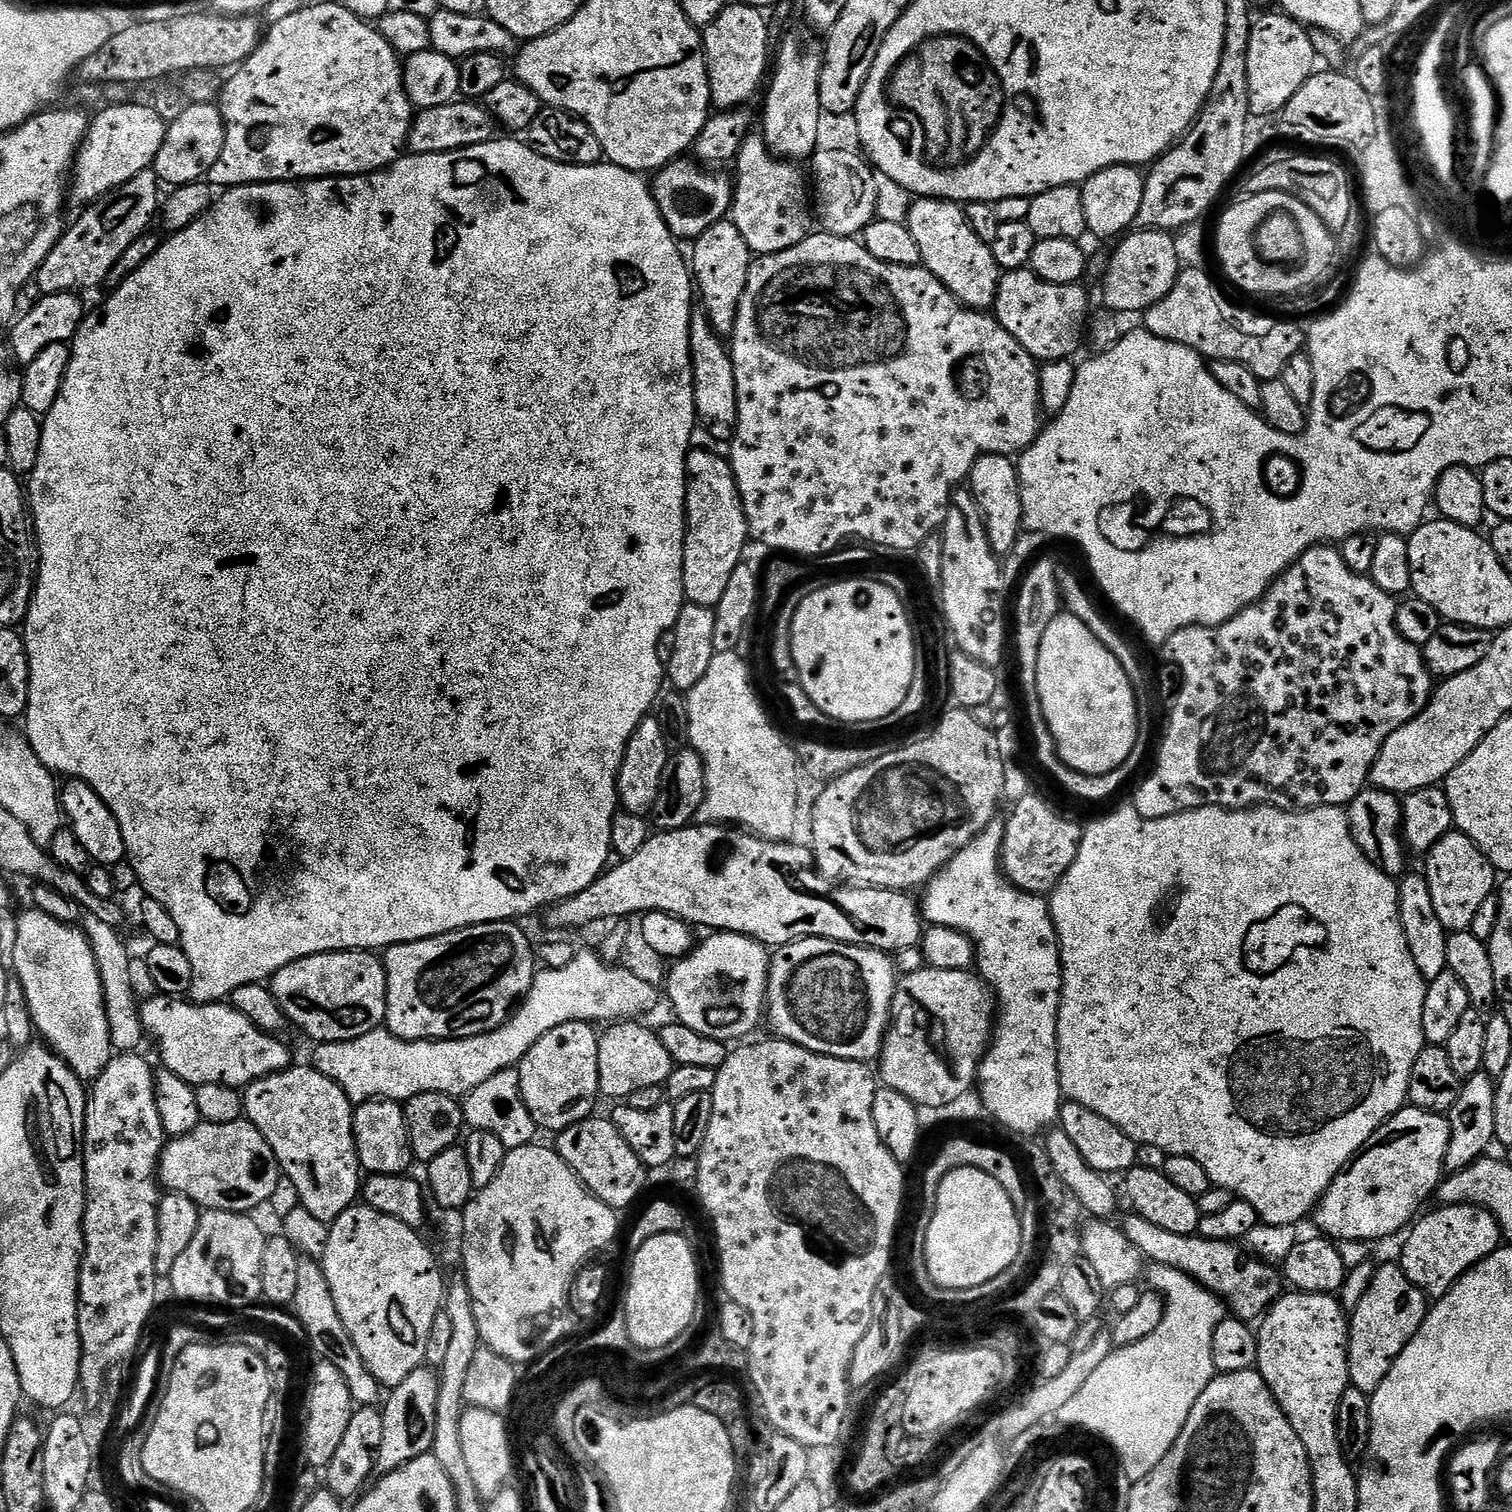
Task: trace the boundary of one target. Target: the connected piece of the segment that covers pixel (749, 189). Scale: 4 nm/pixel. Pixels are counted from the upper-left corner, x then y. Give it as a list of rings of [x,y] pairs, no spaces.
[[[752,134],[747,137],[744,145],[740,147],[740,153],[734,161],[734,187],[732,190],[732,206],[730,219],[734,226],[738,226],[738,234],[746,238],[746,246],[754,254],[769,256],[775,252],[786,250],[790,246],[798,246],[809,234],[808,228],[808,200],[810,204],[810,188],[800,177],[800,172],[795,163],[782,160],[773,156],[768,147],[764,145],[764,137],[760,134]]]

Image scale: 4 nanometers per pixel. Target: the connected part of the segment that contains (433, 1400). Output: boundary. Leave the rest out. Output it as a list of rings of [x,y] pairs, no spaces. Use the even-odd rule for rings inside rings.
[[[421,1366],[406,1374],[398,1386],[387,1393],[382,1404],[382,1446],[378,1446],[376,1472],[383,1474],[406,1466],[419,1456],[431,1453],[434,1442],[434,1414],[438,1414],[440,1377],[431,1367]]]

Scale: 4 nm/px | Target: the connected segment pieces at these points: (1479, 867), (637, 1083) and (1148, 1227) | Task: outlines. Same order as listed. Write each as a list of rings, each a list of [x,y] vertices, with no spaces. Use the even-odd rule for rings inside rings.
[[[1459,830],[1446,833],[1423,860],[1422,874],[1430,886],[1430,898],[1434,901],[1438,922],[1442,922],[1445,932],[1449,934],[1469,931],[1474,914],[1478,914],[1478,906],[1494,895],[1498,884],[1496,869],[1482,854],[1482,850],[1478,850],[1475,842]]]
[[[616,1022],[605,1032],[599,1033],[600,1041],[598,1042],[598,1082],[600,1083],[600,1096],[616,1100],[612,1102],[624,1102],[634,1090],[646,1090],[646,1086],[662,1086],[672,1073],[673,1062],[670,1054],[662,1047],[659,1035],[652,1032],[644,1025],[644,1022]]]
[[[1128,1214],[1122,1224],[1122,1231],[1124,1236],[1136,1246],[1143,1259],[1153,1265],[1166,1265],[1167,1268],[1186,1273],[1201,1284],[1201,1287],[1219,1296],[1239,1320],[1257,1321],[1281,1295],[1282,1278],[1277,1269],[1275,1272],[1272,1269],[1275,1267],[1256,1258],[1244,1262],[1243,1254],[1237,1249],[1239,1247],[1233,1243],[1203,1240],[1199,1234],[1195,1236],[1170,1234],[1170,1230],[1162,1230],[1135,1214]]]

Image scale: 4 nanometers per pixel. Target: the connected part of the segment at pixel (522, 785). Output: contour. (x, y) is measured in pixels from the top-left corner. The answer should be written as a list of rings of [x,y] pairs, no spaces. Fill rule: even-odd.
[[[493,138],[493,139],[491,139],[491,140],[488,140],[488,141],[486,141],[486,142],[485,142],[485,143],[484,143],[484,144],[480,144],[480,145],[472,145],[472,146],[470,146],[470,147],[469,147],[469,148],[464,148],[464,149],[456,149],[456,150],[454,150],[454,151],[453,151],[453,152],[446,152],[446,153],[434,153],[434,154],[416,154],[416,155],[411,155],[411,154],[404,154],[404,155],[401,155],[401,157],[400,157],[400,159],[398,159],[398,160],[396,160],[396,161],[394,161],[394,163],[393,163],[393,164],[392,164],[392,165],[391,165],[391,166],[389,166],[389,168],[384,168],[384,169],[382,169],[382,170],[381,170],[381,172],[373,172],[373,173],[371,173],[371,176],[370,176],[370,178],[369,178],[369,177],[368,177],[368,176],[326,176],[326,177],[323,177],[323,178],[317,178],[317,179],[314,179],[314,180],[301,180],[301,181],[299,181],[299,182],[277,182],[277,183],[275,183],[275,184],[243,184],[243,185],[242,185],[242,186],[238,186],[238,187],[237,187],[237,188],[230,188],[230,189],[227,189],[227,191],[225,191],[225,192],[224,192],[224,193],[223,193],[223,195],[221,195],[221,196],[224,196],[224,197],[222,197],[222,198],[221,198],[221,200],[220,200],[220,197],[219,197],[219,199],[217,199],[217,200],[216,200],[216,201],[215,201],[215,203],[213,203],[213,205],[212,205],[212,207],[211,207],[211,208],[209,208],[209,209],[208,209],[208,211],[207,211],[207,212],[205,212],[205,213],[204,213],[204,215],[202,215],[202,216],[199,216],[199,217],[198,217],[198,218],[197,218],[197,219],[196,219],[196,221],[195,221],[195,222],[194,222],[194,223],[193,223],[193,224],[191,224],[191,225],[190,225],[190,226],[186,226],[186,227],[185,227],[185,228],[183,228],[183,229],[182,229],[182,230],[181,230],[181,231],[180,231],[180,232],[174,232],[174,233],[171,233],[171,235],[169,235],[169,236],[168,236],[168,237],[167,237],[167,239],[168,239],[168,241],[166,241],[166,242],[165,242],[165,244],[164,244],[164,241],[163,241],[163,243],[161,243],[161,244],[160,244],[160,245],[159,245],[159,247],[157,247],[157,250],[156,250],[156,252],[155,252],[155,253],[154,253],[154,255],[153,255],[153,256],[151,256],[151,258],[150,258],[150,259],[149,259],[149,260],[148,260],[148,261],[147,261],[147,262],[146,262],[146,263],[144,263],[144,264],[143,264],[143,265],[142,265],[142,266],[138,266],[138,270],[134,270],[134,271],[133,271],[133,272],[132,272],[132,273],[130,273],[130,275],[128,275],[128,277],[127,277],[127,278],[126,278],[126,279],[125,279],[125,280],[124,280],[124,281],[122,281],[122,283],[120,283],[120,284],[119,284],[119,285],[118,285],[118,287],[117,287],[117,288],[113,288],[113,289],[111,289],[111,291],[109,291],[109,292],[108,292],[108,293],[107,293],[107,294],[108,294],[108,295],[109,295],[109,296],[108,296],[108,301],[106,301],[106,302],[105,302],[105,304],[104,304],[104,305],[102,305],[102,306],[101,306],[101,308],[100,308],[100,309],[98,309],[98,310],[97,310],[97,312],[92,312],[92,311],[89,311],[89,312],[88,312],[88,313],[87,313],[87,315],[85,315],[85,317],[84,317],[84,321],[82,321],[82,323],[81,323],[81,324],[80,324],[80,329],[78,329],[78,331],[77,331],[77,332],[76,332],[76,337],[75,337],[75,338],[73,338],[73,340],[72,340],[72,341],[70,341],[70,347],[71,347],[71,350],[72,350],[72,357],[71,357],[71,358],[70,358],[70,362],[69,362],[69,363],[68,363],[68,369],[67,369],[67,370],[66,370],[66,374],[65,374],[65,375],[64,375],[64,381],[63,381],[63,382],[62,382],[62,390],[61,390],[61,391],[60,391],[60,393],[59,393],[59,394],[58,394],[58,398],[57,398],[57,399],[56,399],[56,401],[55,401],[55,402],[54,402],[54,406],[53,406],[53,407],[52,407],[52,408],[51,408],[51,409],[50,409],[50,410],[49,410],[49,412],[48,412],[48,414],[47,414],[47,416],[45,416],[45,417],[43,417],[43,420],[42,420],[42,423],[43,423],[43,425],[44,425],[44,429],[43,429],[43,430],[42,430],[42,446],[41,446],[41,447],[40,447],[40,449],[39,449],[39,450],[38,450],[38,466],[34,466],[34,470],[33,470],[33,471],[32,471],[32,475],[31,475],[31,476],[29,476],[29,477],[27,477],[27,480],[26,480],[26,504],[27,504],[27,507],[28,507],[28,508],[29,508],[29,509],[30,509],[30,524],[31,524],[31,527],[32,527],[32,528],[33,528],[33,529],[34,529],[34,544],[35,544],[35,547],[36,547],[36,548],[37,548],[37,549],[38,549],[38,567],[37,567],[37,568],[36,568],[36,569],[35,569],[35,572],[34,572],[34,587],[33,587],[33,589],[32,589],[32,599],[31,599],[31,600],[29,600],[29,601],[28,601],[28,614],[27,614],[27,616],[25,616],[25,617],[24,617],[24,619],[23,619],[23,621],[22,621],[22,635],[23,635],[23,638],[24,638],[24,645],[25,645],[25,646],[26,646],[26,654],[27,654],[27,655],[28,655],[28,669],[29,669],[29,670],[30,670],[30,678],[29,678],[29,679],[28,679],[28,708],[27,708],[27,710],[26,710],[26,711],[25,711],[25,712],[24,712],[24,715],[23,715],[23,717],[22,717],[22,723],[24,723],[24,728],[25,728],[25,729],[24,729],[24,728],[23,728],[23,731],[24,731],[24,732],[25,732],[25,733],[26,733],[26,739],[27,739],[27,741],[28,741],[28,744],[29,744],[29,746],[30,746],[30,747],[31,747],[31,748],[32,748],[32,749],[33,749],[33,750],[34,750],[34,754],[38,754],[38,758],[39,758],[39,759],[40,759],[40,760],[41,760],[41,761],[42,761],[42,762],[43,762],[43,763],[44,763],[44,765],[46,765],[46,767],[47,767],[47,768],[48,768],[48,769],[49,769],[49,770],[50,770],[50,771],[52,771],[52,773],[53,773],[53,774],[59,774],[59,775],[60,775],[60,776],[61,776],[61,777],[63,777],[63,776],[62,776],[62,775],[64,775],[64,778],[71,778],[71,779],[73,779],[73,780],[81,780],[81,781],[82,781],[82,782],[86,782],[86,783],[87,783],[87,784],[88,784],[88,785],[90,785],[90,786],[91,786],[91,788],[92,788],[92,789],[94,789],[94,790],[95,790],[95,791],[96,791],[96,793],[97,793],[97,794],[98,794],[98,798],[102,798],[102,802],[103,802],[103,803],[104,803],[104,805],[106,805],[106,806],[107,806],[107,807],[108,807],[108,808],[109,808],[109,810],[110,810],[110,811],[112,811],[112,813],[113,813],[113,814],[114,814],[114,818],[115,818],[115,819],[116,819],[116,821],[117,821],[117,822],[118,822],[118,826],[119,826],[119,827],[120,827],[120,830],[121,830],[121,832],[122,832],[122,842],[123,842],[123,843],[124,843],[124,855],[125,855],[125,857],[126,857],[126,862],[127,862],[127,863],[128,863],[128,865],[129,865],[129,866],[131,866],[131,868],[132,868],[132,869],[133,869],[133,870],[134,870],[134,874],[135,874],[135,875],[136,875],[136,882],[137,882],[137,885],[139,885],[139,887],[140,887],[140,888],[141,888],[141,889],[142,889],[142,888],[143,888],[143,887],[144,887],[144,893],[143,893],[143,895],[144,895],[144,896],[145,896],[145,897],[147,897],[147,899],[150,899],[150,900],[157,900],[157,901],[158,901],[158,902],[160,902],[160,903],[161,903],[161,904],[162,904],[162,906],[164,906],[164,907],[165,907],[165,908],[166,908],[166,910],[167,910],[167,911],[168,911],[168,913],[169,913],[169,914],[170,914],[170,918],[172,918],[172,919],[173,919],[173,920],[174,920],[174,926],[178,926],[178,934],[179,934],[179,935],[180,935],[180,942],[179,942],[179,945],[180,945],[180,949],[182,949],[182,951],[184,951],[184,953],[185,953],[185,954],[186,954],[186,958],[190,958],[190,974],[191,974],[191,975],[192,975],[192,981],[191,981],[191,982],[190,982],[190,990],[189,990],[189,991],[188,991],[188,996],[189,996],[189,997],[190,997],[190,1000],[191,1000],[191,1003],[193,1003],[193,1004],[214,1004],[214,1003],[217,1003],[217,1002],[220,1002],[220,1001],[223,1001],[223,1000],[224,1000],[224,999],[225,999],[225,998],[228,998],[228,997],[231,997],[231,994],[232,994],[232,992],[233,992],[233,991],[234,991],[234,990],[238,990],[238,986],[246,986],[246,985],[247,985],[247,984],[259,984],[259,983],[261,983],[261,982],[264,982],[264,981],[267,981],[267,980],[268,980],[268,979],[269,979],[269,978],[271,978],[271,977],[273,977],[273,976],[275,976],[275,975],[276,975],[276,971],[278,971],[278,970],[279,970],[279,969],[280,969],[280,968],[285,968],[285,967],[286,967],[286,966],[287,966],[287,964],[292,964],[292,963],[294,963],[294,961],[295,961],[295,960],[301,960],[301,959],[302,959],[302,958],[306,958],[306,957],[307,957],[307,956],[317,956],[317,955],[318,955],[318,954],[322,954],[322,953],[323,953],[323,952],[355,952],[355,951],[357,951],[357,950],[387,950],[387,949],[389,949],[389,948],[393,948],[393,946],[394,946],[394,945],[395,945],[395,944],[409,944],[409,943],[410,943],[410,942],[414,942],[414,941],[415,941],[415,940],[425,940],[425,939],[426,939],[426,938],[434,938],[434,937],[435,937],[435,936],[437,936],[437,935],[438,935],[438,934],[446,934],[446,933],[447,933],[447,932],[453,932],[453,931],[454,931],[454,930],[458,930],[458,929],[459,929],[459,928],[469,928],[469,927],[470,927],[470,926],[474,926],[474,925],[475,925],[475,924],[493,924],[493,923],[494,923],[494,922],[498,922],[498,921],[499,921],[499,920],[507,920],[507,921],[509,921],[509,922],[512,922],[512,921],[515,921],[515,920],[516,920],[516,919],[517,919],[517,917],[516,917],[516,884],[528,884],[528,868],[548,868],[548,860],[596,860],[596,868],[597,868],[597,869],[598,869],[598,871],[600,871],[600,872],[603,872],[603,871],[605,871],[605,868],[606,868],[606,865],[607,865],[607,864],[608,864],[608,863],[609,863],[609,860],[608,860],[608,856],[609,856],[609,857],[610,857],[610,849],[611,849],[611,847],[612,847],[612,843],[611,843],[611,842],[610,842],[610,830],[611,830],[611,829],[612,829],[612,819],[614,819],[614,817],[616,817],[616,813],[617,813],[617,811],[618,811],[618,797],[617,797],[617,794],[616,794],[616,779],[617,779],[617,778],[618,778],[618,774],[619,774],[619,773],[620,773],[620,767],[621,767],[621,766],[622,766],[622,758],[623,758],[623,757],[624,757],[624,751],[625,751],[625,750],[626,750],[626,746],[627,746],[627,745],[628,745],[628,739],[629,739],[629,738],[630,738],[630,737],[631,737],[631,736],[632,736],[632,735],[633,735],[633,734],[634,734],[634,730],[635,730],[635,729],[636,729],[636,727],[637,727],[637,726],[639,726],[639,725],[640,725],[640,724],[641,724],[641,722],[642,722],[642,721],[644,721],[644,718],[645,718],[645,716],[647,716],[647,715],[649,715],[649,713],[651,713],[651,710],[652,710],[652,704],[653,704],[653,702],[655,702],[655,700],[656,700],[656,696],[657,696],[657,694],[658,694],[658,693],[659,693],[659,692],[660,692],[660,691],[661,691],[661,690],[662,690],[662,681],[663,681],[663,680],[664,680],[664,679],[665,679],[665,676],[666,676],[666,668],[665,668],[665,665],[664,665],[664,664],[663,664],[663,663],[662,663],[662,648],[661,648],[661,652],[660,652],[660,648],[659,648],[659,644],[660,644],[660,639],[662,639],[662,638],[663,638],[663,636],[664,636],[664,639],[665,639],[665,637],[667,637],[667,636],[668,636],[668,635],[669,635],[669,633],[671,633],[671,631],[672,631],[672,627],[673,627],[673,626],[674,626],[674,622],[675,622],[675,621],[676,621],[676,619],[677,619],[677,618],[678,618],[678,614],[679,614],[679,613],[680,613],[680,611],[682,611],[682,609],[683,609],[683,608],[684,608],[684,606],[685,606],[685,603],[686,603],[686,601],[685,601],[685,598],[684,598],[684,583],[683,583],[683,582],[682,582],[682,562],[683,562],[683,561],[684,561],[684,525],[685,525],[685,523],[684,523],[684,499],[685,499],[685,498],[686,498],[686,486],[687,486],[687,485],[688,485],[688,475],[687,475],[687,474],[686,474],[686,462],[687,462],[687,461],[688,461],[688,454],[689,454],[689,451],[690,451],[690,445],[691,445],[691,444],[692,444],[692,443],[693,443],[693,441],[692,441],[692,442],[691,442],[691,440],[692,440],[692,431],[694,431],[694,430],[695,430],[695,431],[697,431],[697,428],[698,428],[698,425],[697,425],[697,423],[696,423],[696,407],[695,407],[695,406],[694,406],[694,386],[693,386],[693,385],[692,385],[692,355],[691,355],[691,354],[690,354],[690,322],[691,322],[691,321],[692,321],[692,313],[693,313],[693,311],[694,311],[694,305],[692,305],[692,300],[693,300],[693,304],[694,304],[694,281],[693,281],[693,278],[692,278],[692,274],[691,274],[691,271],[690,271],[690,268],[689,268],[689,265],[688,265],[688,264],[687,264],[687,263],[686,263],[686,256],[685,256],[685,253],[684,253],[684,256],[683,256],[683,254],[682,254],[682,253],[680,253],[680,248],[679,248],[679,246],[678,246],[678,245],[676,245],[676,244],[679,244],[679,243],[678,243],[678,240],[677,240],[677,237],[675,237],[675,236],[673,236],[673,235],[672,235],[672,232],[671,232],[671,230],[670,230],[670,229],[669,229],[669,228],[668,228],[668,227],[667,227],[667,226],[666,226],[666,222],[665,222],[665,221],[664,221],[664,219],[663,219],[663,218],[662,218],[662,216],[661,216],[661,214],[660,214],[660,211],[659,211],[659,210],[658,210],[658,208],[657,208],[657,206],[656,206],[656,203],[655,203],[655,202],[654,202],[654,200],[653,200],[653,198],[652,198],[652,195],[651,195],[651,189],[650,189],[650,188],[649,188],[649,185],[648,185],[648,184],[647,184],[647,183],[646,183],[646,180],[645,180],[645,177],[644,177],[644,176],[643,176],[643,175],[640,175],[640,174],[637,174],[637,173],[635,173],[635,172],[631,172],[631,171],[630,171],[630,170],[626,170],[626,169],[625,169],[625,168],[619,168],[619,166],[618,166],[618,165],[616,165],[616,164],[609,164],[609,163],[607,163],[607,162],[601,162],[601,163],[598,163],[598,164],[559,164],[559,163],[558,163],[558,162],[554,162],[554,161],[553,161],[553,160],[551,160],[551,159],[550,159],[550,158],[542,158],[542,154],[538,154],[538,153],[537,153],[537,152],[535,152],[535,150],[534,150],[534,149],[532,149],[532,148],[531,148],[531,146],[530,146],[530,145],[528,145],[528,144],[527,144],[527,143],[526,143],[526,142],[525,142],[525,141],[524,141],[524,140],[523,140],[523,139],[520,139],[520,138],[508,138],[508,139],[512,139],[512,140],[500,140],[500,138]]]

